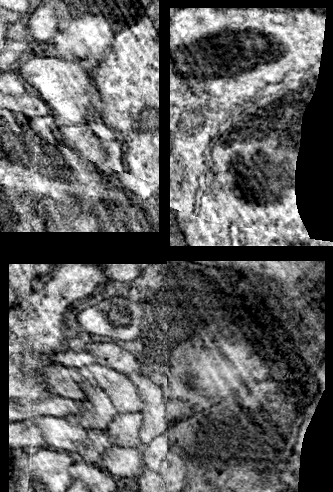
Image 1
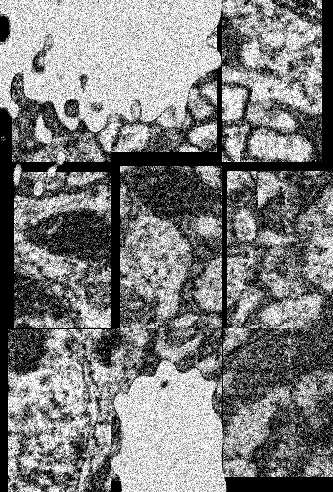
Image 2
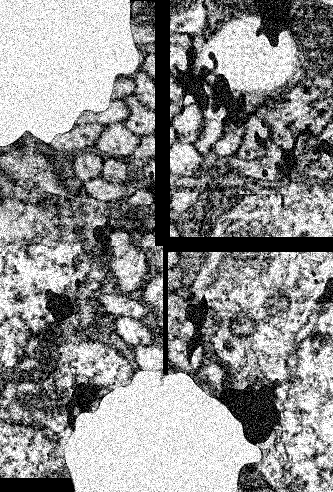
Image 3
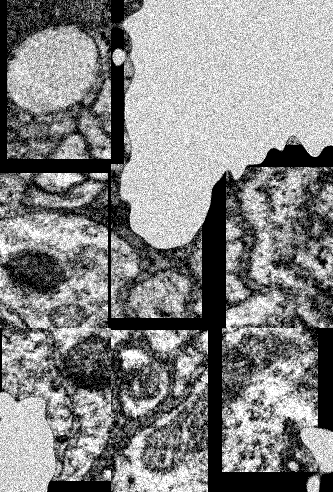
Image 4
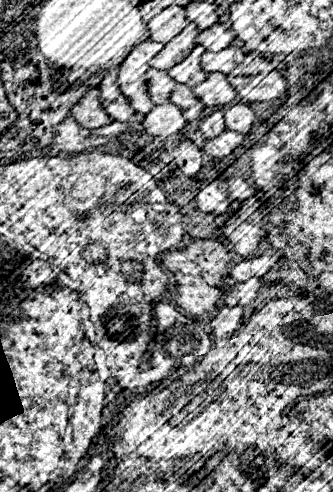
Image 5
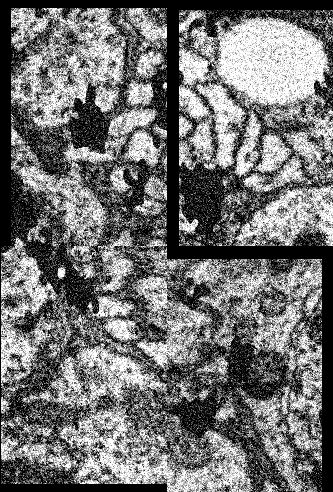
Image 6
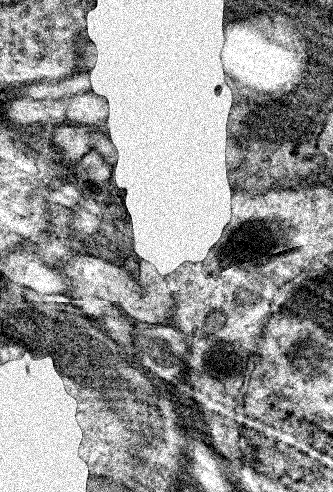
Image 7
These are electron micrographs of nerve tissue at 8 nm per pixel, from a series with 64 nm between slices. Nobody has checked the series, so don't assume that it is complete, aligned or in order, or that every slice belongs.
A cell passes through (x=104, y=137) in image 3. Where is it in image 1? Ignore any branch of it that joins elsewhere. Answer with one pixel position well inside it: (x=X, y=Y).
(x=59, y=434)

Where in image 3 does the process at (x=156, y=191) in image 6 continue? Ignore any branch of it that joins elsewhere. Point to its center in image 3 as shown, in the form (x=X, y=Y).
(x=117, y=172)

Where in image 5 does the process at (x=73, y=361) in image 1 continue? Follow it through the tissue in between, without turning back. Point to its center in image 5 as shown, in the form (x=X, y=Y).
(x=202, y=14)

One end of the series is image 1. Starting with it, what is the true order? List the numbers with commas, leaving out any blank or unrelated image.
1, 2, 7, 4, 6, 5, 3

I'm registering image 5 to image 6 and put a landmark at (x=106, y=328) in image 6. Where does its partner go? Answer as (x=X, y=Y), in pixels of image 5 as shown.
(x=267, y=286)

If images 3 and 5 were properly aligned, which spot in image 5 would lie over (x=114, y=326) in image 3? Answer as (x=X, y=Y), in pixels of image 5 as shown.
(x=253, y=287)

